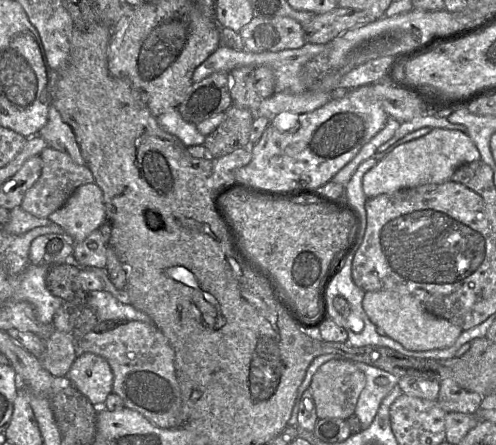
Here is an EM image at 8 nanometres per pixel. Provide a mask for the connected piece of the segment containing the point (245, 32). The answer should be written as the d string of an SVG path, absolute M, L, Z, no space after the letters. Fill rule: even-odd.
M253 17L239 33L244 49L254 53L297 49L307 42L301 24L289 17Z

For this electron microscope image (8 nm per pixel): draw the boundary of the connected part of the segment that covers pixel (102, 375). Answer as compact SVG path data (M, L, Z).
M84 352L78 353L65 381L72 384L94 406L103 407L106 398L113 392L114 374L105 358L94 353Z

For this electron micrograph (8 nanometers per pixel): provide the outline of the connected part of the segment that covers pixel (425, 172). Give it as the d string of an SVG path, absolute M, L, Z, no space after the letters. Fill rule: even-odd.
M433 128L426 135L397 146L378 161L365 173L363 191L369 199L399 189L441 184L450 180L460 166L477 160L480 160L480 153L466 132Z

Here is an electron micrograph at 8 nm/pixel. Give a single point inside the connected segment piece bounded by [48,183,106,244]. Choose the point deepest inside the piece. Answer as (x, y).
(84, 212)

